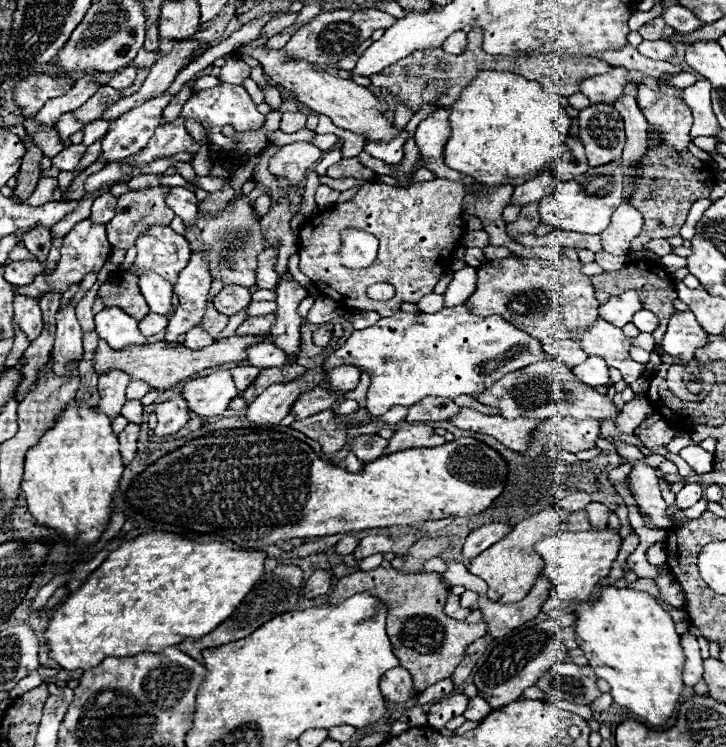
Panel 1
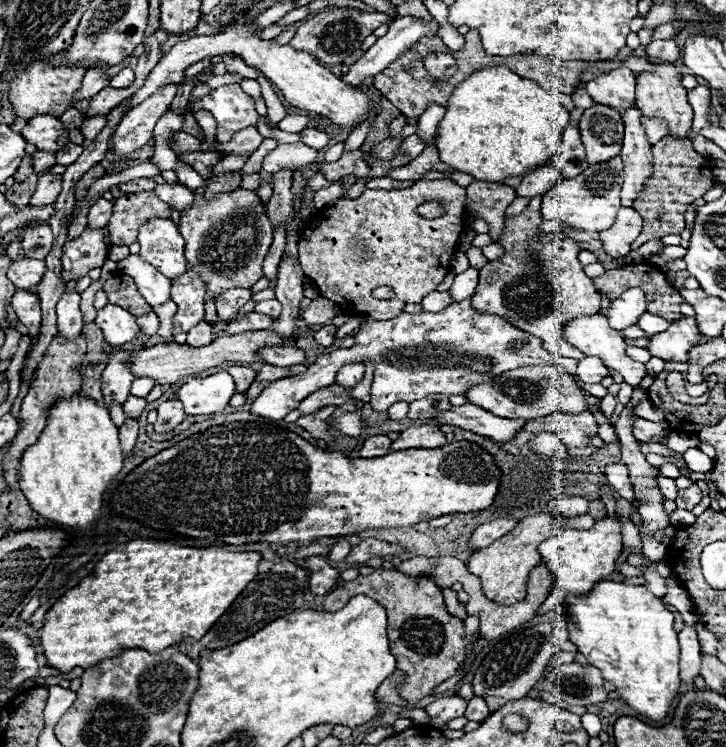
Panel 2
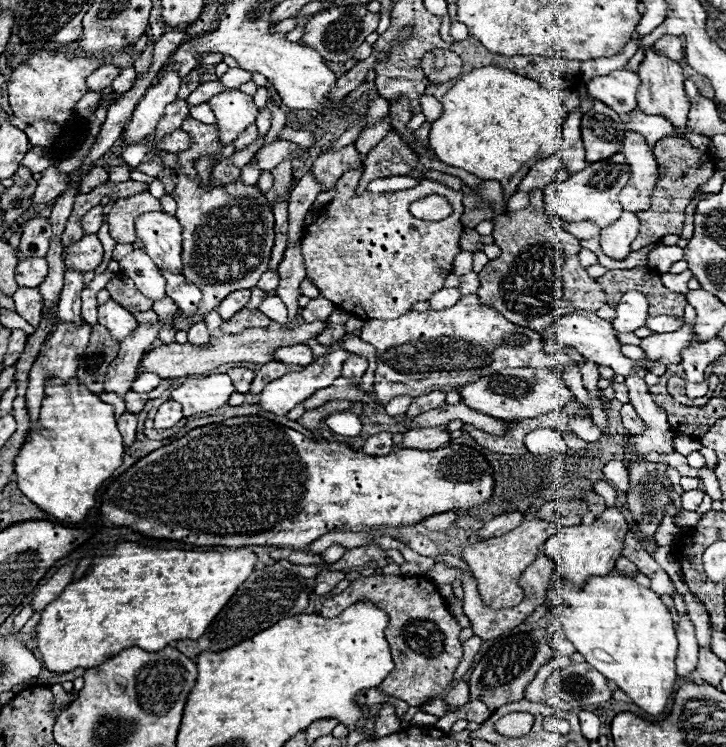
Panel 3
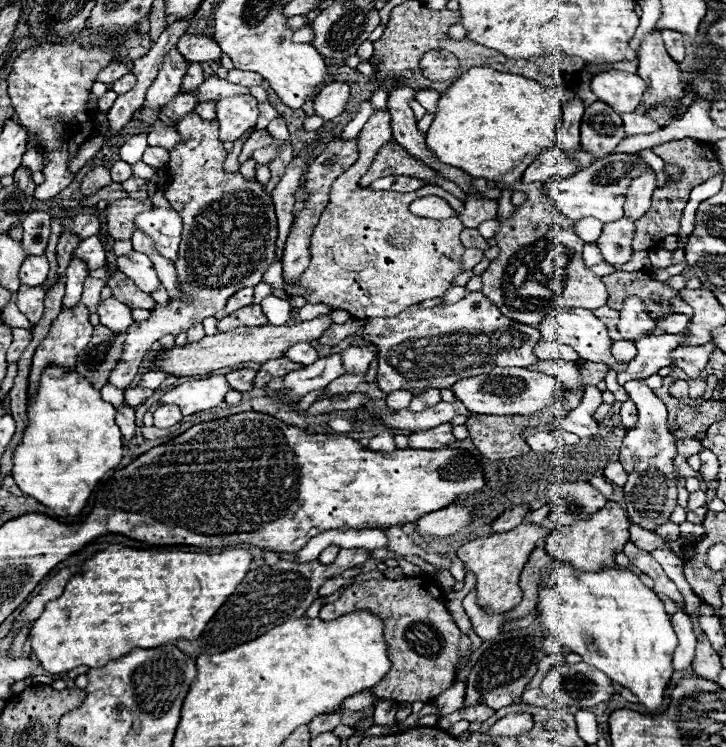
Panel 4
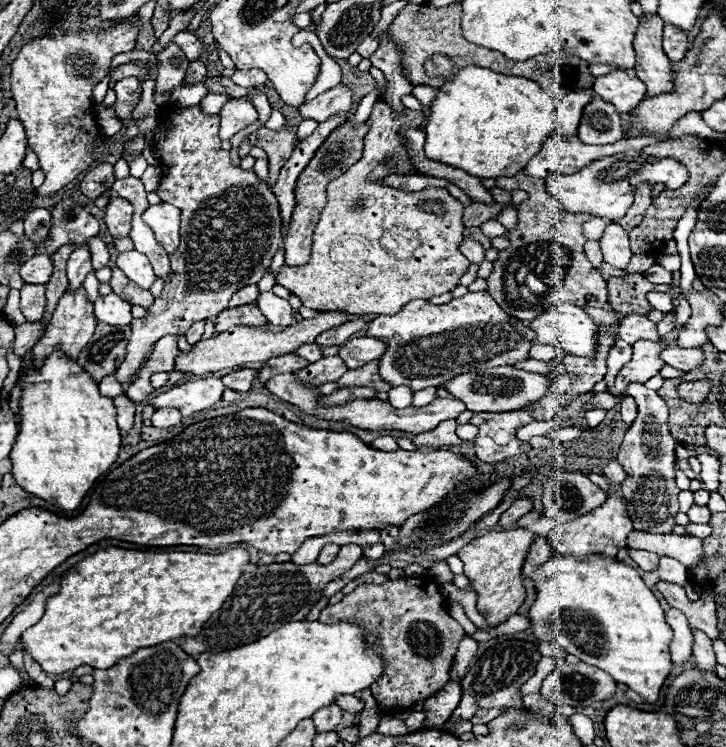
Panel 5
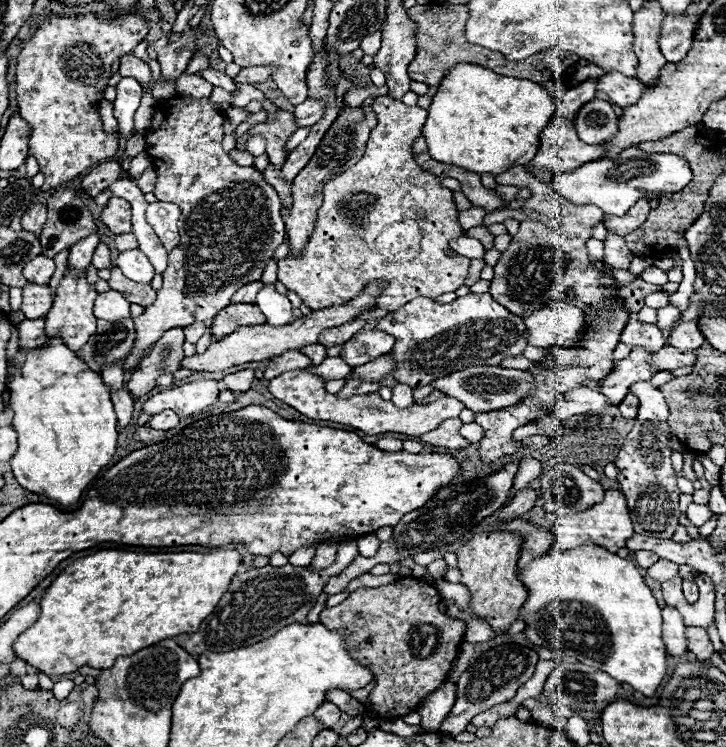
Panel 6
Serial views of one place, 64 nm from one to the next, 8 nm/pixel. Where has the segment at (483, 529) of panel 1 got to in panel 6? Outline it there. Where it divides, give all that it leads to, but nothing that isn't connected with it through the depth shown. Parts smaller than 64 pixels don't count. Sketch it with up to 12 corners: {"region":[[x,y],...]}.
{"region":[[522,488],[498,518],[508,522],[536,504],[536,490]]}

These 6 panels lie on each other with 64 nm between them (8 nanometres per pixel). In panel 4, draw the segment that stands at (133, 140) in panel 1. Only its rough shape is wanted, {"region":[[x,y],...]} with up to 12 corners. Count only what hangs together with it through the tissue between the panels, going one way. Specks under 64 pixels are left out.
{"region":[[170,50],[146,92],[154,110],[180,90],[188,62]]}

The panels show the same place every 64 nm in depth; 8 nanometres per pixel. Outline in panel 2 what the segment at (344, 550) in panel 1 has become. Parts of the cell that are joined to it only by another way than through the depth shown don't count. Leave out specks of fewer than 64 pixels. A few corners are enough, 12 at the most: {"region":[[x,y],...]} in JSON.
{"region":[[340,540],[330,548],[328,558],[334,562],[344,560],[352,544]]}

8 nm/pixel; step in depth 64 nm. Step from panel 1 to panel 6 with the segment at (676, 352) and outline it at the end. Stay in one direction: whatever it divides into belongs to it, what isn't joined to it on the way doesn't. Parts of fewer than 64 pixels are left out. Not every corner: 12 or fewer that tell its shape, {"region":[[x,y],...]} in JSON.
{"region":[[632,348],[600,380],[600,394],[618,406],[634,382],[658,372],[650,352]]}

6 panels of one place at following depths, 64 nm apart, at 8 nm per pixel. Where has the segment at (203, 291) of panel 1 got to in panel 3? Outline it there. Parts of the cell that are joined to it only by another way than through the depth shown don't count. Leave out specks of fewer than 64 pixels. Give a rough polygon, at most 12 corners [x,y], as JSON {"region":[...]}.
{"region":[[164,272],[166,294],[194,314],[202,298],[198,286],[186,284],[182,274]]}

